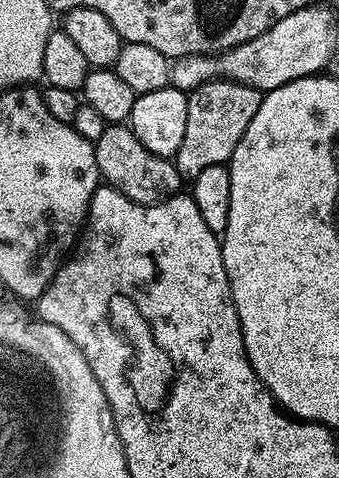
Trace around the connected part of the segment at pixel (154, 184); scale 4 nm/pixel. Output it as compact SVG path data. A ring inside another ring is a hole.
M107 124L104 135L100 135L100 139L94 141L94 154L99 178L141 205L155 205L165 201L183 188L184 178L178 173L173 160L148 151L148 147L144 147L144 143L136 139L129 124Z

